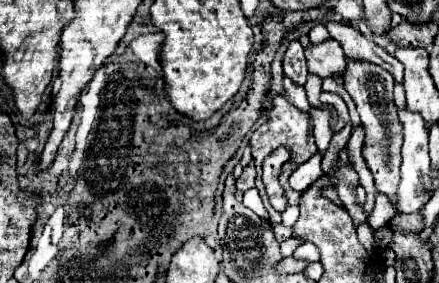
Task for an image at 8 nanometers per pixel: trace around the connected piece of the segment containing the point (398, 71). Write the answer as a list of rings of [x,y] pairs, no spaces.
[[[326,22],[326,30],[330,32],[330,36],[334,40],[340,42],[346,58],[368,60],[368,62],[380,64],[384,70],[388,70],[394,76],[396,82],[402,82],[404,66],[394,56],[390,56],[384,48],[380,48],[378,44],[368,40],[358,28],[354,28],[352,24],[346,24],[346,22]]]

